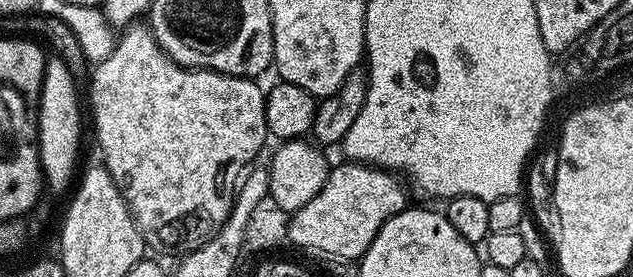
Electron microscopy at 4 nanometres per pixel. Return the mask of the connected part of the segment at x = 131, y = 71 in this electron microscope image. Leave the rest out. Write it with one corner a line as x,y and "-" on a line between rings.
138,20
122,29
116,39
116,46
112,52
101,62
92,67
91,77
88,79
89,86
89,106
93,109
93,126
97,129
97,142
101,145
103,165
113,177
113,183
119,188
119,192
125,198
133,218
141,230
141,237
144,238
146,247
157,250
181,250
188,252
197,250
201,243
210,237
211,230
208,226
217,228
228,218
231,209
230,195
225,195
221,191
221,173
228,166
248,167
253,157
265,146
265,138
269,134
267,120
265,119
265,95
264,89
257,87
258,83
252,78
240,78
230,74
220,74
214,70
203,70
200,68
190,68
181,66
175,60
171,60
159,48
155,36
150,32
148,25
144,21

